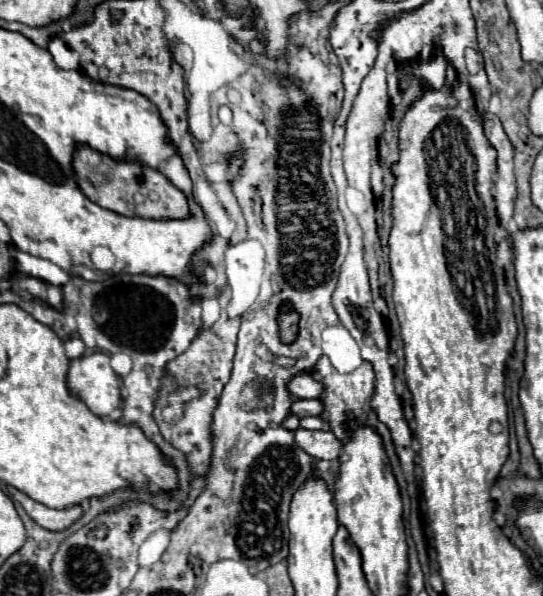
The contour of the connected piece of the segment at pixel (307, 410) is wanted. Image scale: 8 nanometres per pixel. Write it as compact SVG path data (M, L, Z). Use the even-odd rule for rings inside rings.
M295 400L291 414L297 418L303 416L319 416L323 412L323 404L319 400Z

